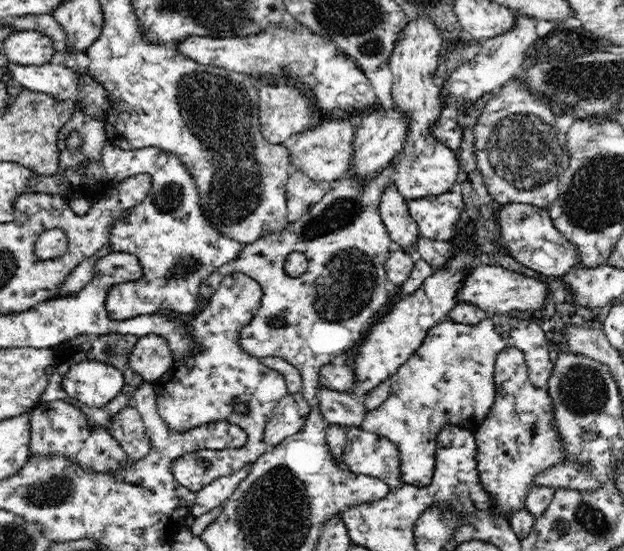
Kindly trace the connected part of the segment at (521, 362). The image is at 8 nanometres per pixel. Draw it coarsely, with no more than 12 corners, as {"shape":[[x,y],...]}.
{"shape":[[521,350],[495,358],[474,432],[479,478],[508,518],[565,462],[552,397]]}

